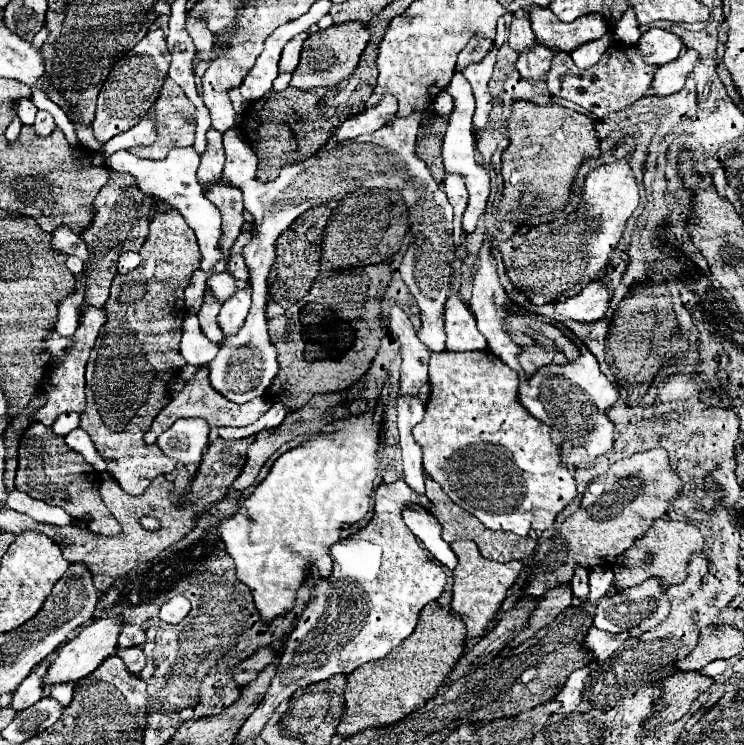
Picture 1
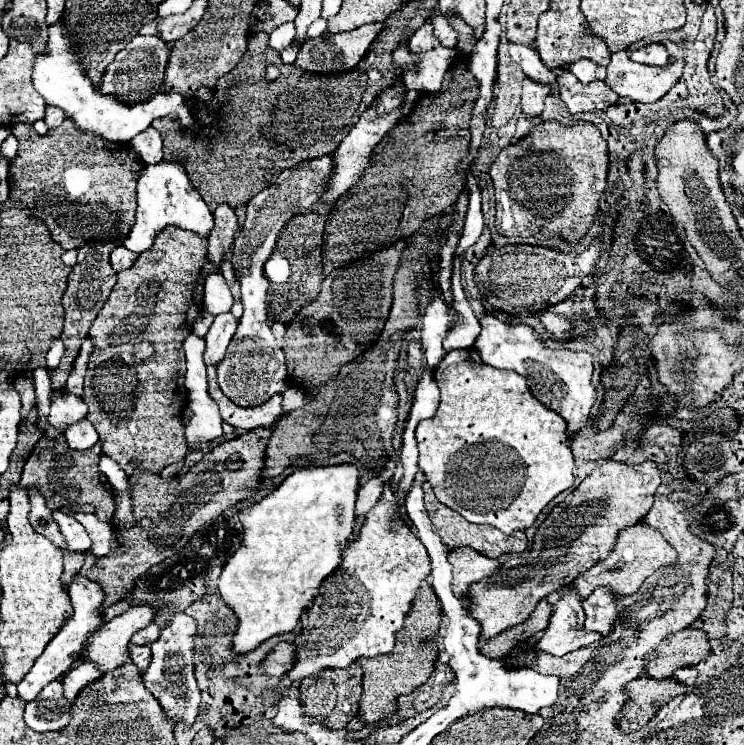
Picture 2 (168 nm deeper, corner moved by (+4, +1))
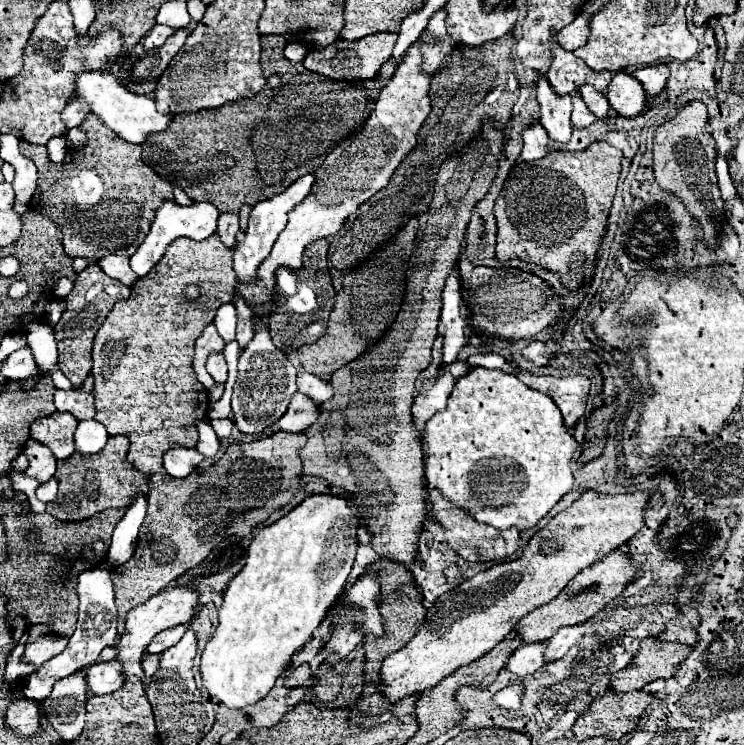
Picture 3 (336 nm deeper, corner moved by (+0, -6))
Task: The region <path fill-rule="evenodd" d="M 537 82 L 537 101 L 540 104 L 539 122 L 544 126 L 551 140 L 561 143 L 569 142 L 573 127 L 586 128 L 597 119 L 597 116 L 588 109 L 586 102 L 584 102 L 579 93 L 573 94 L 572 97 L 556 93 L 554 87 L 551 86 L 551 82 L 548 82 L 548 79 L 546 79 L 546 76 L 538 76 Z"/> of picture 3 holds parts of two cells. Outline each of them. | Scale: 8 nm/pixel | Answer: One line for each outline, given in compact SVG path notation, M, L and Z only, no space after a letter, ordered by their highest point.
M538 76L537 82L536 92L537 101L540 104L540 124L544 126L551 140L561 143L569 142L573 131L571 97L556 93L546 76Z
M579 93L573 94L571 101L573 105L571 113L573 127L586 128L595 122L597 116L595 116L594 113L588 109L586 102L584 102Z

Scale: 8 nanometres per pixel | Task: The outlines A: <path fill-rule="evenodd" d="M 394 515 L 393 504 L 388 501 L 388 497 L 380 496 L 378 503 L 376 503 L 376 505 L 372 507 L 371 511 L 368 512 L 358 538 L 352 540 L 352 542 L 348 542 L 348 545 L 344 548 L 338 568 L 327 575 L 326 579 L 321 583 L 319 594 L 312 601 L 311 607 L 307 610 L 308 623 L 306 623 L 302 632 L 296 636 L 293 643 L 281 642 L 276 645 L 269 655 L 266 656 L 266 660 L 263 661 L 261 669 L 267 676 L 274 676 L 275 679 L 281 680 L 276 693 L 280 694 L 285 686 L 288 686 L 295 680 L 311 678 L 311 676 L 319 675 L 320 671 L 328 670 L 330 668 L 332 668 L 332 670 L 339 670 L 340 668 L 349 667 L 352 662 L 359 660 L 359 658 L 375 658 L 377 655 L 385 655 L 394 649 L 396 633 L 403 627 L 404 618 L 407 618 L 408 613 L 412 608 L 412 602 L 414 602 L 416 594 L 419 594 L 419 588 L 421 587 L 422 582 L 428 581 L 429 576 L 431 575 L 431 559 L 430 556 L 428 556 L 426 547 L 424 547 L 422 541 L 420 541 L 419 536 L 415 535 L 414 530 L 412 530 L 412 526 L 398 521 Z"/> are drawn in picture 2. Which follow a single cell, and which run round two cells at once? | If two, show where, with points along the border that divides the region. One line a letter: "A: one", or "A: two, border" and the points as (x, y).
A: two, border (293, 643), (294, 661), (291, 668), (280, 679)

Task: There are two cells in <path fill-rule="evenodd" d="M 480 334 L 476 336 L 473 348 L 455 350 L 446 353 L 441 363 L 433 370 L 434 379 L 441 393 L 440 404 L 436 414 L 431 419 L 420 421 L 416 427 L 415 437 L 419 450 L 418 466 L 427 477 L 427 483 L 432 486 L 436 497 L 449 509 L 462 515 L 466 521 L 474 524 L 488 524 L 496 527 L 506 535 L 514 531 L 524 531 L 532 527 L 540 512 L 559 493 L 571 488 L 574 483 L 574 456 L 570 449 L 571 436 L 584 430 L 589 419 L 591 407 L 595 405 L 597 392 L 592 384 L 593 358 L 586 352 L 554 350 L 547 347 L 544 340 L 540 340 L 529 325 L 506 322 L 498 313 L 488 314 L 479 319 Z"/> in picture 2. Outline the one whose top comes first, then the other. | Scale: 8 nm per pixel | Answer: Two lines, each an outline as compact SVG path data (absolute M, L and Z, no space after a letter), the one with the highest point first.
M498 313L485 315L479 323L481 331L476 336L473 349L478 351L480 359L492 367L514 370L529 379L532 395L566 421L567 435L573 436L584 430L597 398L592 384L593 358L587 352L549 349L532 327L508 323Z
M476 349L455 350L446 353L441 359L441 363L433 370L434 379L441 393L440 404L436 414L431 419L420 421L416 427L415 437L419 450L418 466L427 477L427 483L432 486L436 497L440 503L443 503L449 509L453 509L457 514L462 515L466 521L474 524L488 524L496 527L496 530L502 531L506 535L511 535L514 531L524 531L532 527L535 519L540 512L554 499L559 493L571 488L574 483L574 456L570 449L571 436L567 435L566 421L557 415L552 409L543 406L543 403L532 395L527 378L519 375L514 370L500 369L492 367L487 362L480 359Z

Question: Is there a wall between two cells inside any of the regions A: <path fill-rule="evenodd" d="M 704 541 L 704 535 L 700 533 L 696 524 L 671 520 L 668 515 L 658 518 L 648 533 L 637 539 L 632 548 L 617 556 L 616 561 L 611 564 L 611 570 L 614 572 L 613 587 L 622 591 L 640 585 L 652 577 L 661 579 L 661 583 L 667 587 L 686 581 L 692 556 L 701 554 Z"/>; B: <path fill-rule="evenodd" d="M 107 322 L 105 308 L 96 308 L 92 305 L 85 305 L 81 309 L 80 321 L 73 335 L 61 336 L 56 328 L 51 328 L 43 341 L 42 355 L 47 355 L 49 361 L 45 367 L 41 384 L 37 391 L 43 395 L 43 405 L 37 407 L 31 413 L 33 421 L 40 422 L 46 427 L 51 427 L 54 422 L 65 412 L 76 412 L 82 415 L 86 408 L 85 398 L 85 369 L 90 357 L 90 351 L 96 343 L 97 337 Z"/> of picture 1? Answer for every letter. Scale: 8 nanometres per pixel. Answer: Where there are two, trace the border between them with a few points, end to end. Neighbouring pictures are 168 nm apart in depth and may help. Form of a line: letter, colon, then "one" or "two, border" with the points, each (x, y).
A: one
B: one

